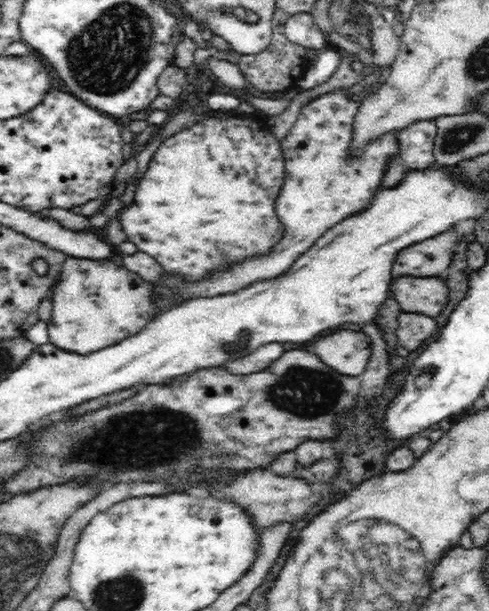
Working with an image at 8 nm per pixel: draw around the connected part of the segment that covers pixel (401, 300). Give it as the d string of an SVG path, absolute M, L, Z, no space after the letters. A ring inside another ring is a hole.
M409 275L391 278L390 296L403 312L436 318L448 305L449 288L439 275L418 278Z

